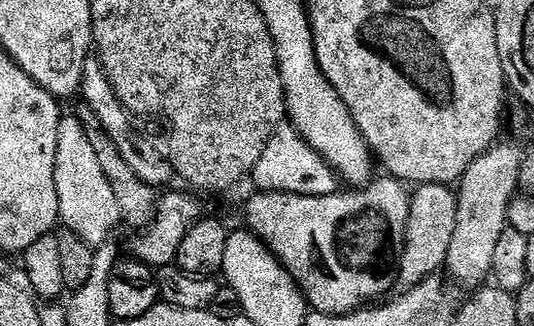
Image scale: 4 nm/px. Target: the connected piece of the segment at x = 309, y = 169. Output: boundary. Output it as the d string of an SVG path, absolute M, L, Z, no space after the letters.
M279 126L258 156L258 164L250 175L256 181L255 189L260 192L282 192L294 196L330 196L337 193L338 175L328 161L297 132L295 126Z

